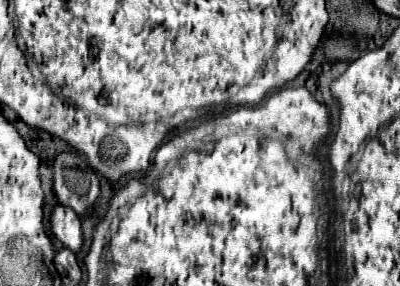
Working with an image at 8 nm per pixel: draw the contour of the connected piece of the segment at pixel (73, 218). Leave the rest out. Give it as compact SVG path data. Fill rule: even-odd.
M55 204L51 210L51 226L49 226L51 234L63 242L65 248L77 252L83 244L83 236L81 236L81 220L79 216L63 206L63 204Z

